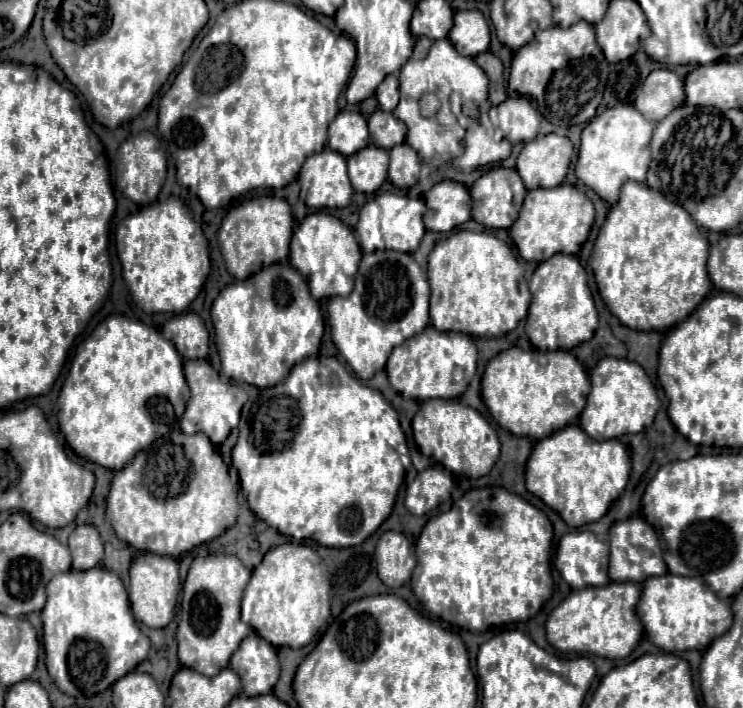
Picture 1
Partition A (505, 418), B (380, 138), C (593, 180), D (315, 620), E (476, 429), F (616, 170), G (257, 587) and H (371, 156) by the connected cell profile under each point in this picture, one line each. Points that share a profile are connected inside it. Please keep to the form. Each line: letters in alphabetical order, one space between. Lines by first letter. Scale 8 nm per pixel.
A
B
C F
D G
E
H

